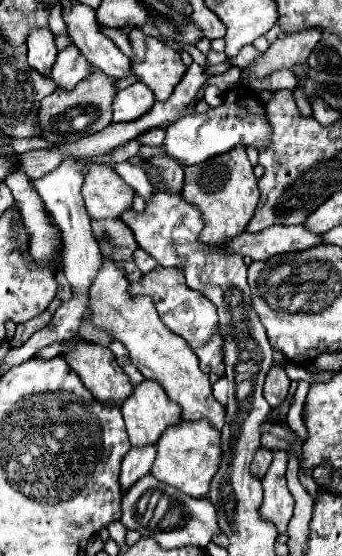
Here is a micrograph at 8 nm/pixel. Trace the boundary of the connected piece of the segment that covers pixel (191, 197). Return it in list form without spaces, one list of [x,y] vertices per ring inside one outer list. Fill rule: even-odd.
[[[236,145],[232,151],[216,155],[204,163],[190,165],[188,169],[184,169],[184,173],[186,177],[182,187],[182,199],[190,205],[196,205],[204,219],[204,229],[198,233],[198,241],[208,245],[220,245],[220,241],[228,241],[228,237],[234,237],[236,233],[242,233],[246,229],[258,205],[260,191],[244,145]]]

